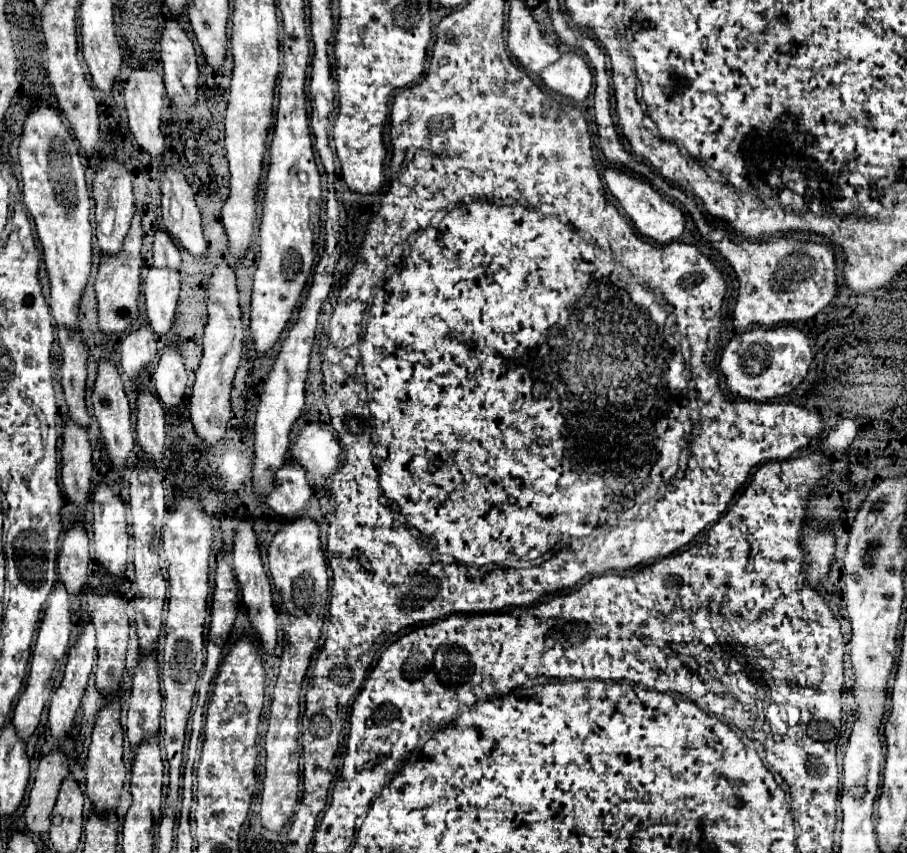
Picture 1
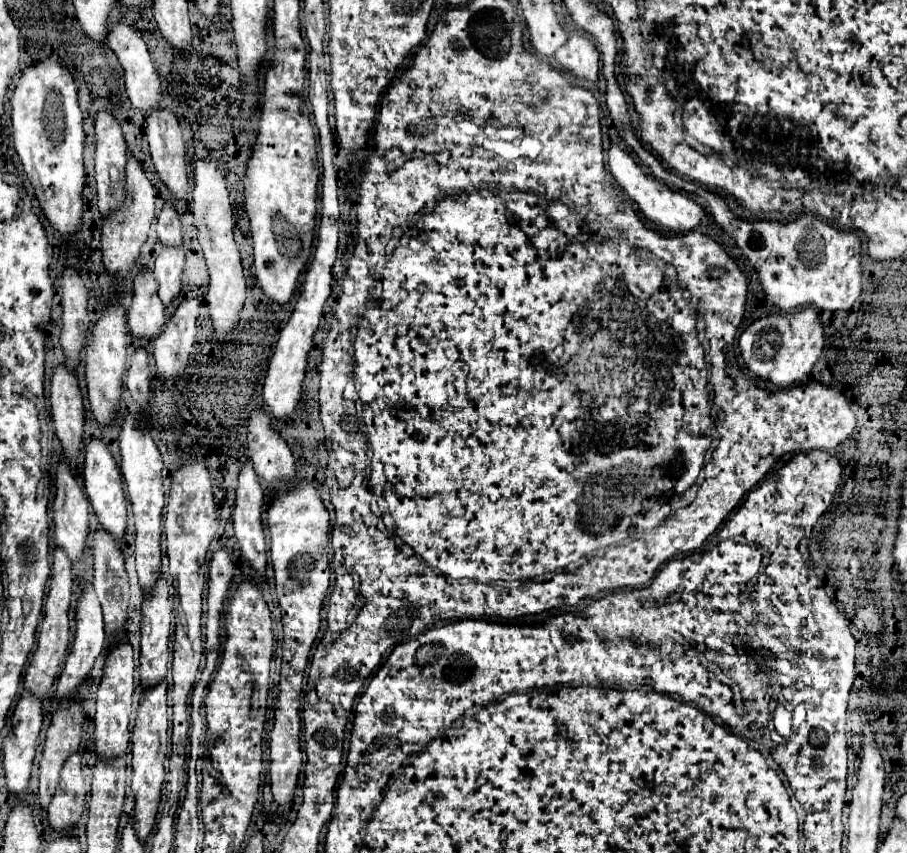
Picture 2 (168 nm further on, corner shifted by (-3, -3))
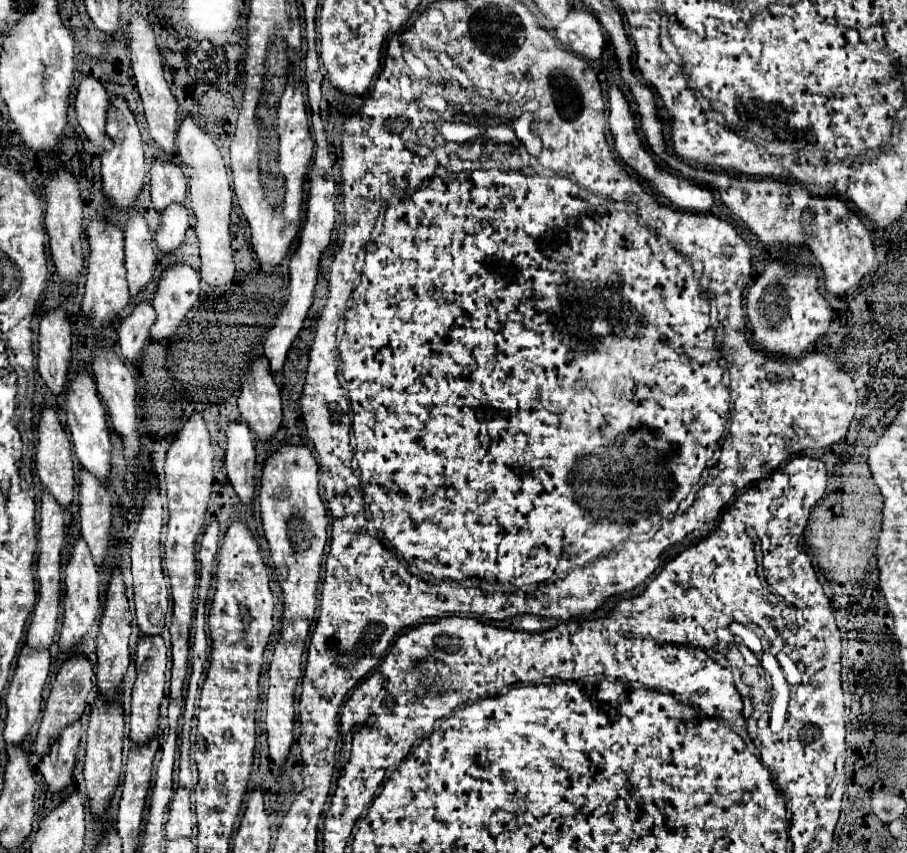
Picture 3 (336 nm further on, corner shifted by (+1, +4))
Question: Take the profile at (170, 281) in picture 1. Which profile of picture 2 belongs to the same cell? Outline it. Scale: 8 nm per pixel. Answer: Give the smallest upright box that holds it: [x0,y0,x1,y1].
[155,247,185,307]

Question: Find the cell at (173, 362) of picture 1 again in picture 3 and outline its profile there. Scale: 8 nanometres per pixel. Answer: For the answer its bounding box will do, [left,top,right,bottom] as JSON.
[151,264,199,340]

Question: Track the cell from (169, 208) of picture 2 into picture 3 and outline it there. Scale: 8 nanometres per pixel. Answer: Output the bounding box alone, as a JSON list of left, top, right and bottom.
[151,156,187,214]

